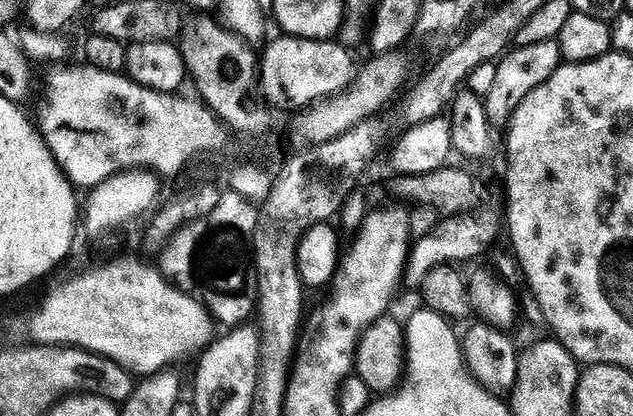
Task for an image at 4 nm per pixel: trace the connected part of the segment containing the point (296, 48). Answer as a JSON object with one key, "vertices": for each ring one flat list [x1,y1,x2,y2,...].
{"vertices":[[285,34,279,37,265,45,267,48,264,54,261,53,258,64,258,90,270,105,278,108,287,106,291,112,307,109,321,100,345,93,354,83,358,68,354,66,353,53,344,44,336,40,318,41]]}

